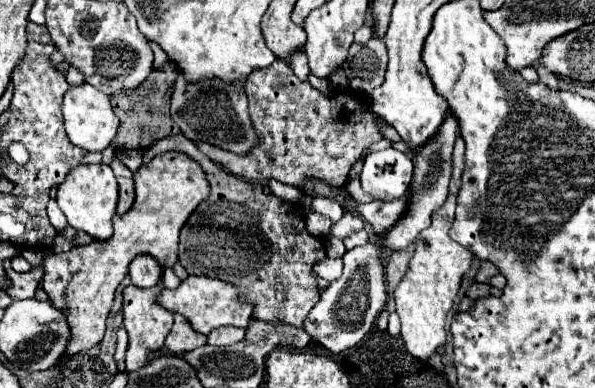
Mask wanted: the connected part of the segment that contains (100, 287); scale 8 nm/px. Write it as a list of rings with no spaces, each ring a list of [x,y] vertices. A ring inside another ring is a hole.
[[[166,151],[156,155],[148,165],[142,165],[134,175],[134,183],[136,201],[126,215],[114,217],[114,235],[110,239],[74,247],[66,253],[44,255],[42,289],[48,293],[50,301],[56,307],[64,307],[70,317],[72,343],[66,355],[90,349],[102,341],[114,291],[138,253],[156,257],[162,267],[172,267],[178,261],[180,231],[190,213],[210,197],[210,183],[206,181],[204,169],[192,157],[178,151]]]

